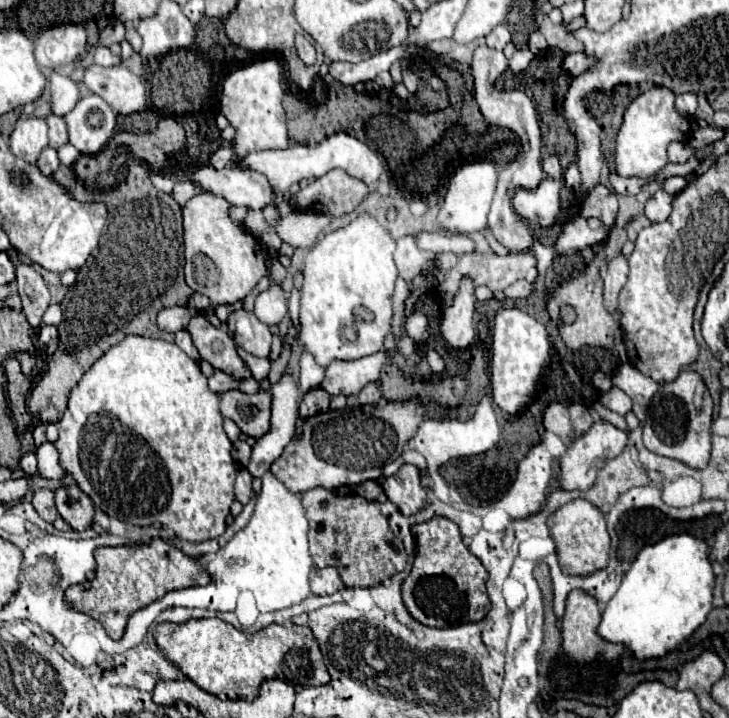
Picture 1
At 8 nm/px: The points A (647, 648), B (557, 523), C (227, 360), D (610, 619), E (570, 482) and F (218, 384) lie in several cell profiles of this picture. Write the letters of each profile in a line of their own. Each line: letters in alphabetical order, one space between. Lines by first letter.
A D
B
C
E
F

